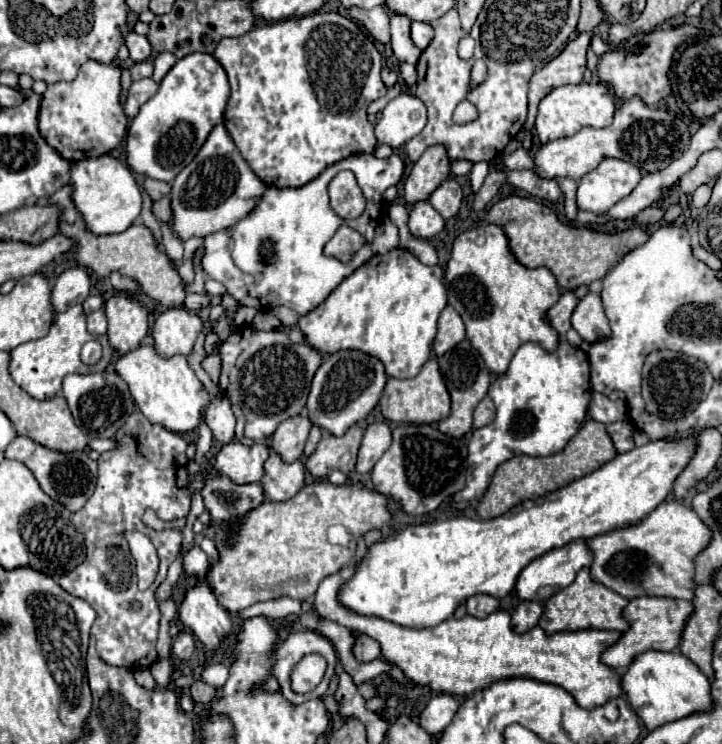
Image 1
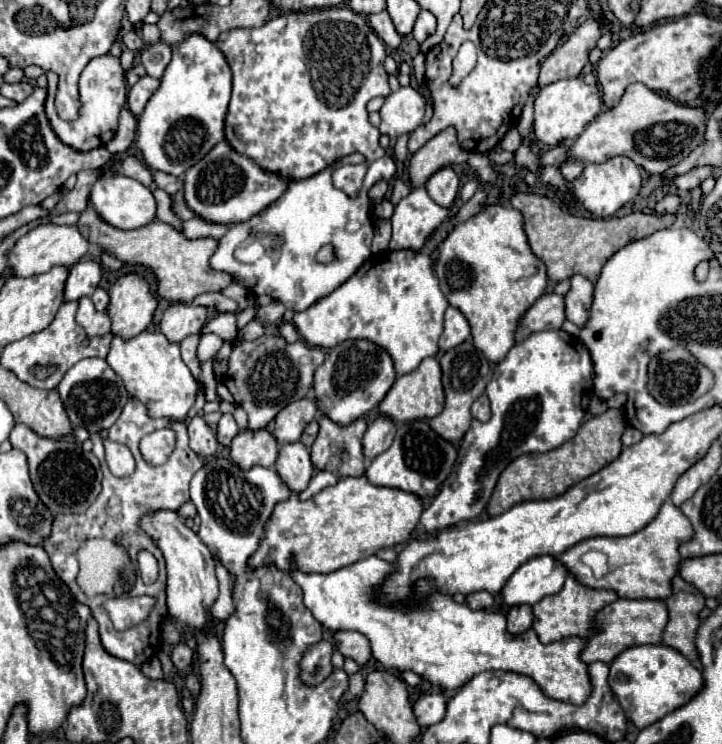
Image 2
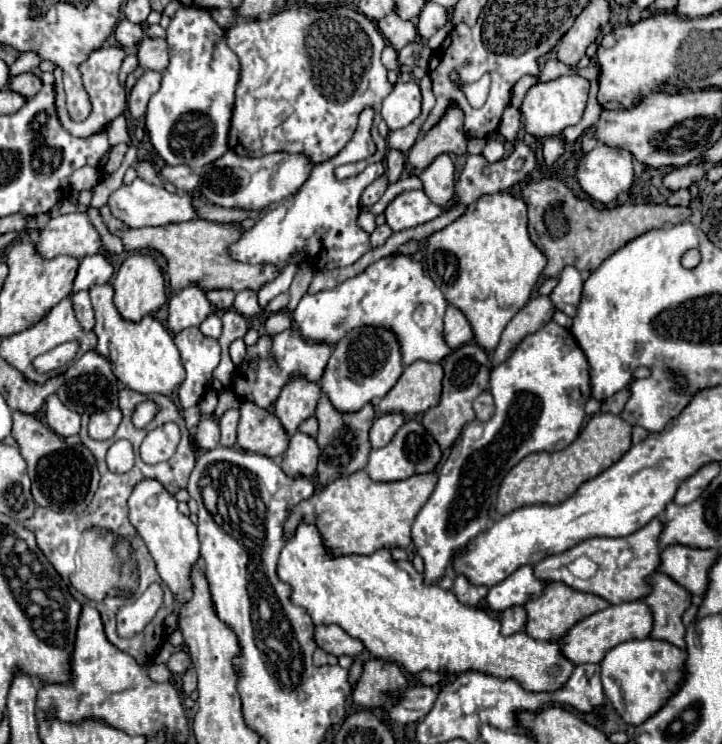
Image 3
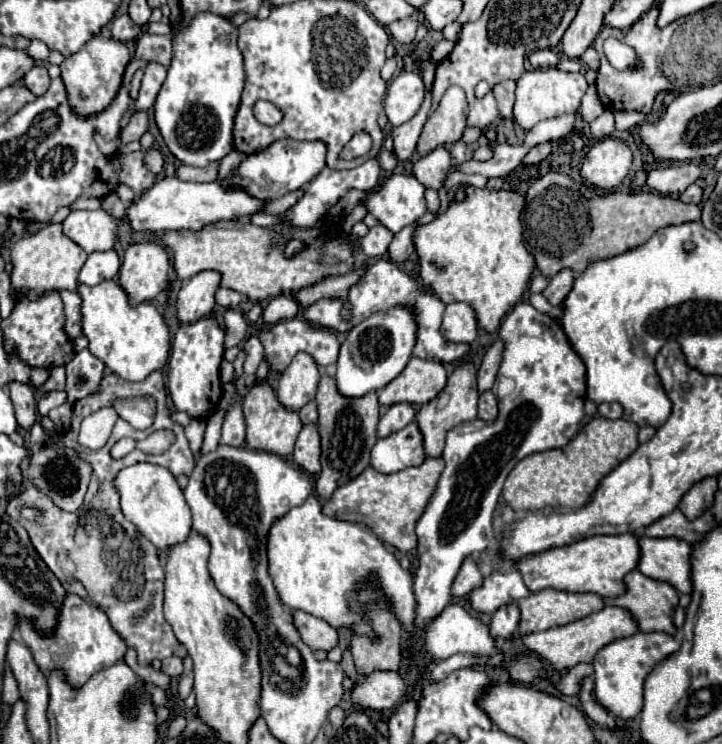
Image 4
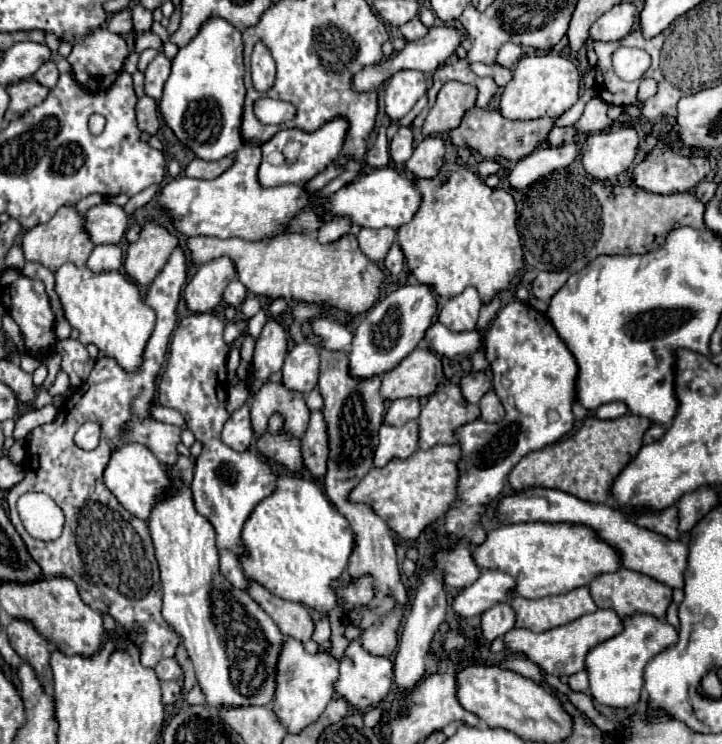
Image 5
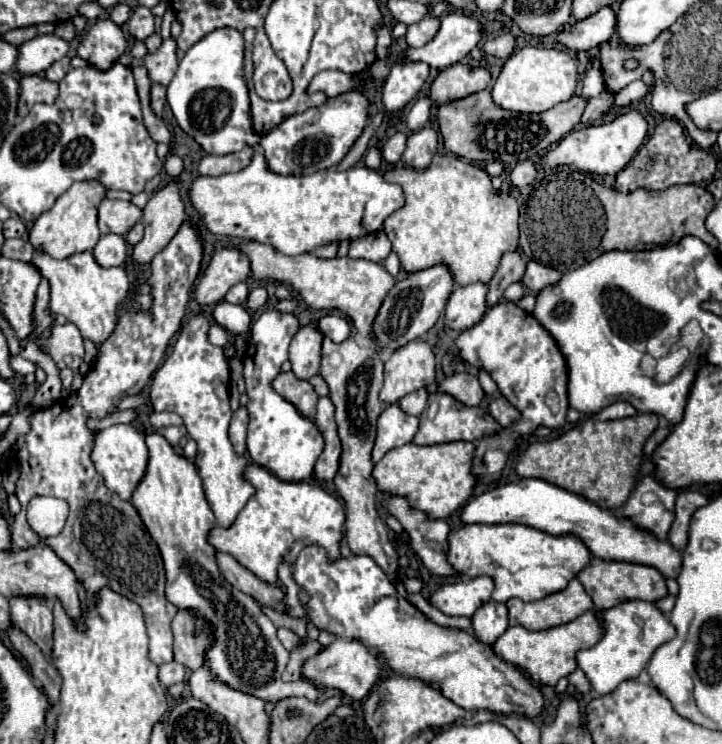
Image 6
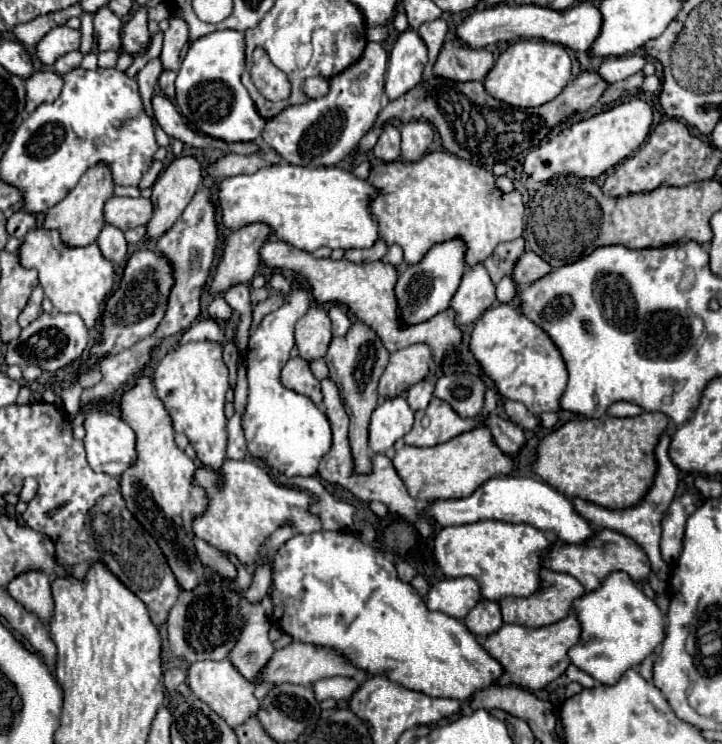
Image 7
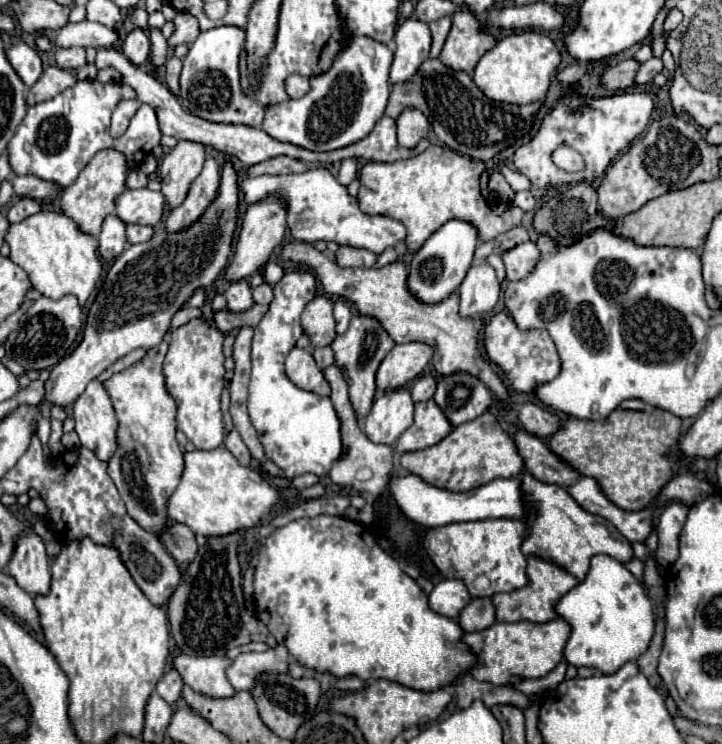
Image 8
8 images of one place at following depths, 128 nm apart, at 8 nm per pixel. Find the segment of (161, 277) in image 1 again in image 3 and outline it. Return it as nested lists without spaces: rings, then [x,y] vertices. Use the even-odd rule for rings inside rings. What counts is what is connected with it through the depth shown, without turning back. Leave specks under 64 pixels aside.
[[[108,206],[100,208],[100,216],[106,224],[106,228],[120,236],[124,242],[124,250],[156,250],[166,258],[168,264],[168,280],[172,290],[184,290],[192,284],[196,284],[202,290],[216,290],[216,288],[228,288],[234,292],[240,290],[260,290],[264,284],[276,278],[276,268],[268,268],[268,264],[236,264],[234,260],[228,260],[228,244],[236,242],[236,236],[240,236],[238,226],[226,226],[206,220],[190,220],[180,224],[168,224],[158,228],[128,228],[126,224],[120,224],[110,212]]]

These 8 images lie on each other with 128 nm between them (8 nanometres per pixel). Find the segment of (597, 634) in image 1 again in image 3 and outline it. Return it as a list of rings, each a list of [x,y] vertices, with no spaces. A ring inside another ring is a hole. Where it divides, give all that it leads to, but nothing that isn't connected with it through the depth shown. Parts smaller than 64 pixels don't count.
[[[300,524],[300,528],[296,530],[296,536],[294,536],[292,540],[286,542],[286,546],[284,546],[282,552],[280,552],[280,560],[278,560],[278,576],[280,576],[280,580],[288,582],[288,584],[294,588],[294,592],[292,592],[292,602],[294,602],[296,606],[306,608],[308,614],[312,616],[314,624],[326,624],[326,626],[328,626],[328,624],[338,624],[338,626],[344,628],[350,636],[362,640],[364,646],[370,650],[370,654],[372,654],[374,658],[382,658],[384,662],[394,662],[394,664],[398,664],[400,668],[408,670],[410,674],[416,674],[416,672],[420,672],[420,670],[446,672],[446,674],[460,674],[460,672],[468,672],[468,670],[478,670],[478,672],[492,674],[492,676],[498,676],[498,678],[514,678],[514,680],[518,680],[518,682],[522,684],[522,688],[528,690],[528,692],[556,692],[556,690],[560,690],[560,688],[568,682],[570,674],[572,674],[574,668],[576,668],[576,666],[562,654],[560,644],[556,644],[556,642],[540,642],[540,640],[530,638],[526,632],[518,632],[518,634],[512,634],[512,636],[502,636],[502,634],[500,634],[500,620],[490,618],[490,616],[488,616],[484,610],[480,610],[480,608],[472,608],[472,606],[460,604],[458,598],[456,598],[452,592],[442,590],[440,586],[426,584],[426,582],[424,582],[424,576],[422,576],[420,572],[416,572],[414,566],[412,566],[410,562],[398,562],[398,560],[394,560],[386,548],[376,550],[376,552],[370,554],[370,556],[332,556],[332,554],[328,554],[328,550],[324,548],[322,536],[320,536],[320,532],[318,532],[318,528],[316,528],[314,524]]]

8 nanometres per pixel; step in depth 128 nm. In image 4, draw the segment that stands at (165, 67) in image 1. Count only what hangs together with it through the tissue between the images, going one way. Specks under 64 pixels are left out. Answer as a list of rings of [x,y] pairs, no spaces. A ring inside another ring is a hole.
[[[142,34],[136,42],[136,58],[146,62],[158,62],[162,66],[170,66],[172,60],[172,42],[170,36],[152,36]]]

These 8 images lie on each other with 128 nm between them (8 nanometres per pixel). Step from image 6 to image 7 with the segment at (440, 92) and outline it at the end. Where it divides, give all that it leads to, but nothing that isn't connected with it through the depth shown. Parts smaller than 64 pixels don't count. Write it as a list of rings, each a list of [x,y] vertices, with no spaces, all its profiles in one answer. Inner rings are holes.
[[[454,38],[444,44],[432,74],[454,82],[470,82],[484,80],[492,66],[494,58],[488,50],[472,50]]]

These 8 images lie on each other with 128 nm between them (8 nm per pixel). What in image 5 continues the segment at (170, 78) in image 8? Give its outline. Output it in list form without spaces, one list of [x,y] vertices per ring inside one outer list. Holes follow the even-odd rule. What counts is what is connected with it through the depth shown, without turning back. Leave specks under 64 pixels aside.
[[[144,96],[138,100],[136,122],[138,122],[138,128],[150,136],[154,136],[158,132],[158,108],[152,98]]]

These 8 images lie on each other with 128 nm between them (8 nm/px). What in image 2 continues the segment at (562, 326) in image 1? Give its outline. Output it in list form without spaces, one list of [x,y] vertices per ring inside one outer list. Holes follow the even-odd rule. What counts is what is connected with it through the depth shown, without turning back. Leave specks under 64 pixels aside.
[[[554,292],[546,294],[520,320],[520,326],[516,330],[516,342],[538,330],[558,330],[564,320],[564,296]]]

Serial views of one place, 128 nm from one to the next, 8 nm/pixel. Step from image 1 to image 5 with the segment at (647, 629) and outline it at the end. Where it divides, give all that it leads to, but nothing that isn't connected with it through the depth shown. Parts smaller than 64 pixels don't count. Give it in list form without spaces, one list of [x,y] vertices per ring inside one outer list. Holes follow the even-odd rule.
[[[596,610],[592,614],[580,616],[578,620],[570,622],[570,624],[558,626],[558,628],[552,628],[552,630],[546,630],[546,632],[540,632],[540,634],[536,634],[532,630],[524,630],[524,628],[512,628],[504,636],[504,642],[506,642],[508,654],[524,652],[544,672],[548,672],[552,676],[570,676],[574,672],[584,670],[586,654],[594,646],[598,646],[604,640],[620,634],[622,630],[624,630],[624,622],[614,610]]]

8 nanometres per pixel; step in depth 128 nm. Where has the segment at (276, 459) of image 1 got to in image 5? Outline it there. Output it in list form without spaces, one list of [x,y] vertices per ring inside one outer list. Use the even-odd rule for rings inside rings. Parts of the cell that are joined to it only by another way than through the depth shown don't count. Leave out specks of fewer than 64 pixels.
[[[312,412],[308,430],[300,438],[300,442],[302,442],[304,466],[316,478],[322,478],[326,472],[326,460],[328,460],[328,432],[326,432],[322,412]]]

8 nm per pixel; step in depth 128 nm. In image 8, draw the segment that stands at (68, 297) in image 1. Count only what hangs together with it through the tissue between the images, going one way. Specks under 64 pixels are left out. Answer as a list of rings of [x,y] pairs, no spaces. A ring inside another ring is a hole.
[[[108,216],[102,224],[102,232],[98,236],[100,242],[100,256],[104,260],[114,260],[116,256],[120,256],[126,248],[126,224],[118,218],[118,216]]]

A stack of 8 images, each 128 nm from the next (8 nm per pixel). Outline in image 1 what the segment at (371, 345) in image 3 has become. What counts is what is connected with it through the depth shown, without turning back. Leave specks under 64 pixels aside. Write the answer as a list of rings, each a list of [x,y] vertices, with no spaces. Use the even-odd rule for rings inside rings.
[[[356,350],[330,354],[312,380],[306,414],[318,428],[326,430],[332,436],[342,436],[350,426],[354,426],[358,420],[364,420],[374,410],[386,380],[388,376],[384,372],[384,366],[368,354]]]

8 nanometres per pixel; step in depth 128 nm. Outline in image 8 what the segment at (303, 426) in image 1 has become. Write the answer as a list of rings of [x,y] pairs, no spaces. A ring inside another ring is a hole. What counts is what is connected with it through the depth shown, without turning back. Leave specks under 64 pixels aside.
[[[316,296],[302,312],[302,328],[310,340],[312,348],[330,346],[336,338],[332,316],[332,302],[326,296]]]

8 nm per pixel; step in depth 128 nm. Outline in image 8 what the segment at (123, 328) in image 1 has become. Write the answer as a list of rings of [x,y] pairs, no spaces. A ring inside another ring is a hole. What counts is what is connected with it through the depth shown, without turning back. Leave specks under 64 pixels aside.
[[[180,140],[176,148],[172,148],[170,154],[162,158],[162,164],[158,168],[158,178],[162,184],[160,192],[164,194],[170,210],[178,208],[184,202],[190,184],[202,172],[204,160],[206,160],[204,144],[192,144],[188,140]]]

